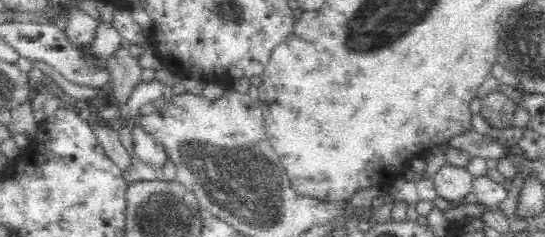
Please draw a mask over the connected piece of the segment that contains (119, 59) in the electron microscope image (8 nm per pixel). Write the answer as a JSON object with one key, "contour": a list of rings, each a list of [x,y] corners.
{"contour":[[[125,50],[108,56],[105,65],[112,71],[112,87],[117,102],[126,103],[135,86],[141,83],[142,67],[130,53]]]}

